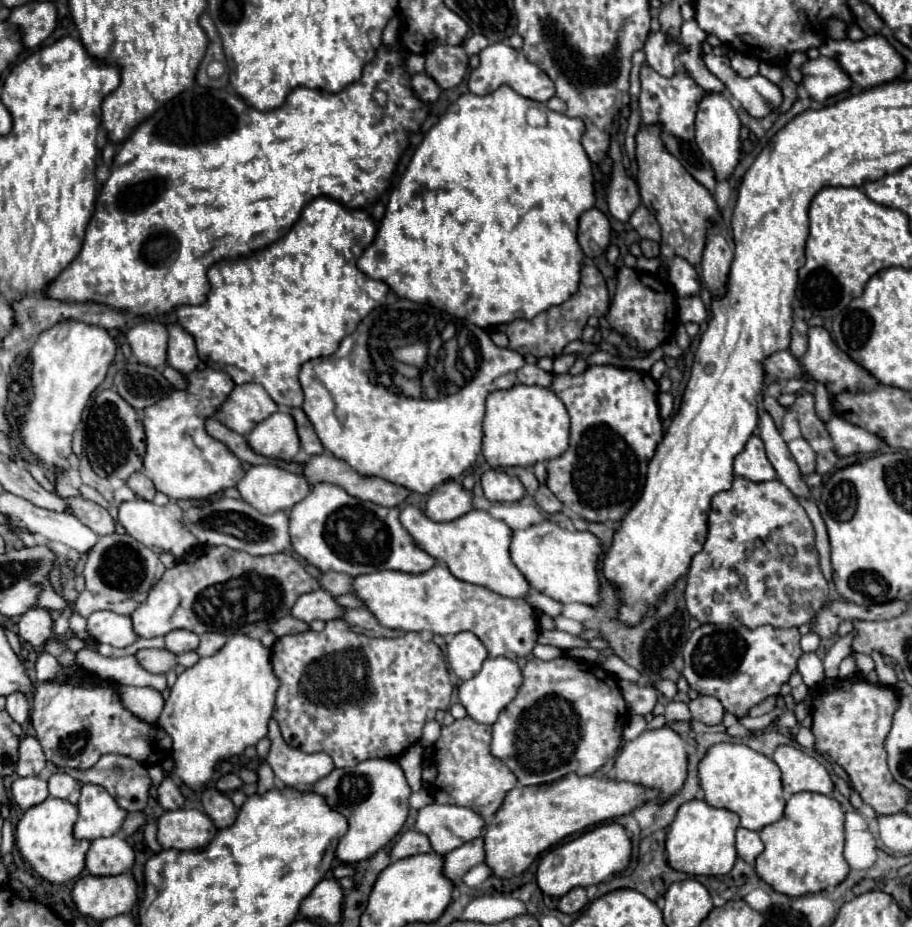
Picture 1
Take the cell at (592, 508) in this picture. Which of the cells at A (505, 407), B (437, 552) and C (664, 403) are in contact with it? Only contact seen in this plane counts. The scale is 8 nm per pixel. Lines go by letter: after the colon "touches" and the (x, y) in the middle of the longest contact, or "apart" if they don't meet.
A: touches (569, 423)
B: apart
C: touches (658, 406)

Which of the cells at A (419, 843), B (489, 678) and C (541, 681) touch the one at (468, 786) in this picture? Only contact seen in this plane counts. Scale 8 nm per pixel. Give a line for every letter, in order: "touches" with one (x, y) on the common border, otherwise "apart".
A: apart
B: touches (479, 722)
C: touches (499, 758)

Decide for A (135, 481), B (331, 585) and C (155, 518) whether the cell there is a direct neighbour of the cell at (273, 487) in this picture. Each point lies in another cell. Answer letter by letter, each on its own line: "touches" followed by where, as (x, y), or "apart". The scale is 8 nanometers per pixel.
A: apart
B: apart
C: apart

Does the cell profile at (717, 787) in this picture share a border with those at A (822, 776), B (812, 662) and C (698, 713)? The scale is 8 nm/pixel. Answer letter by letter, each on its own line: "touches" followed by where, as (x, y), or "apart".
A: touches (780, 777)
B: apart
C: apart

